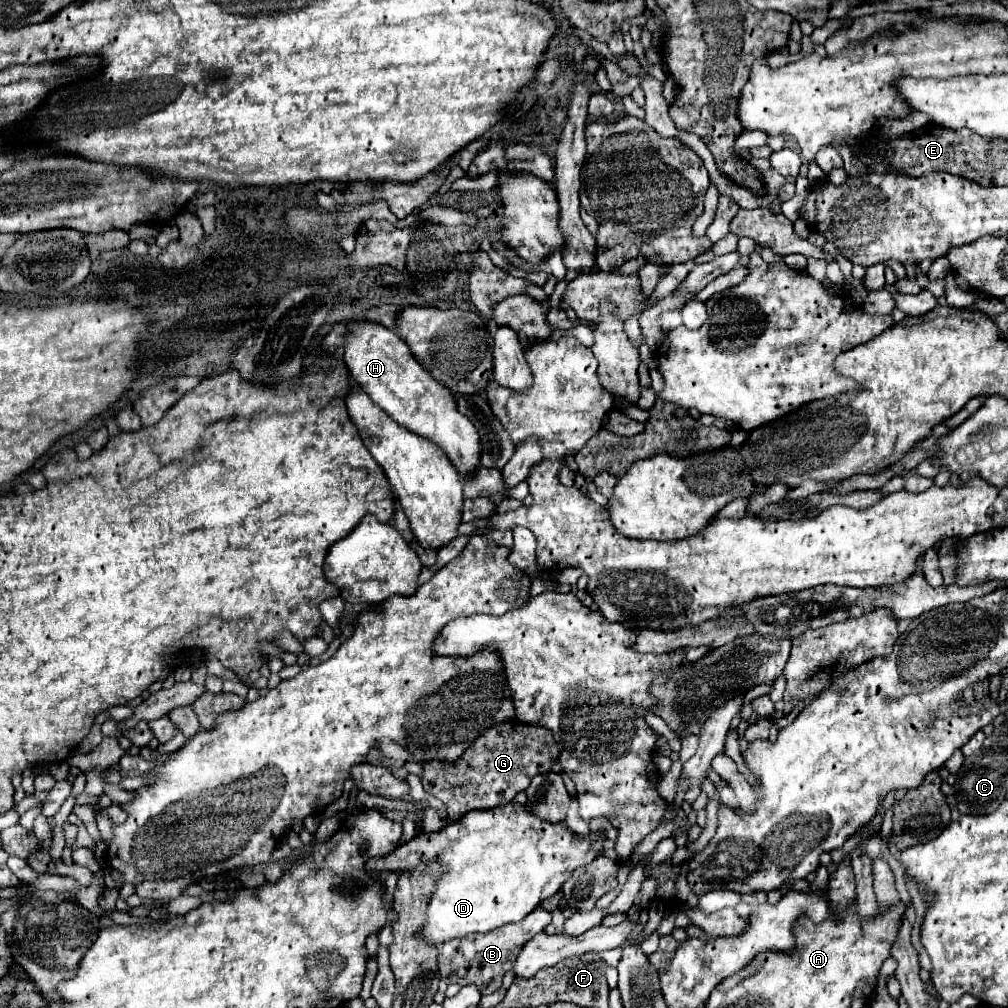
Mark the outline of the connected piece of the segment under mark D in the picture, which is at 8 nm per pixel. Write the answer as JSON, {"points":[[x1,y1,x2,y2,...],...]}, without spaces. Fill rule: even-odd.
{"points":[[513,801,505,803,505,807,493,807,489,811,469,811,459,821,443,827,439,833,419,833,409,843,395,847,395,851,391,851,387,857,369,859,367,871,377,871,383,877,387,871,413,871,423,861,449,863,447,873,441,873,437,881,437,889,427,909,427,923,421,931,423,939,439,945,453,937,485,933,501,925,521,921,545,899,553,897,577,867,589,865,601,853,605,839,607,837,601,831,591,831,589,835,579,837,565,823,545,823,543,819,537,819,537,815,529,815,525,805]]}

